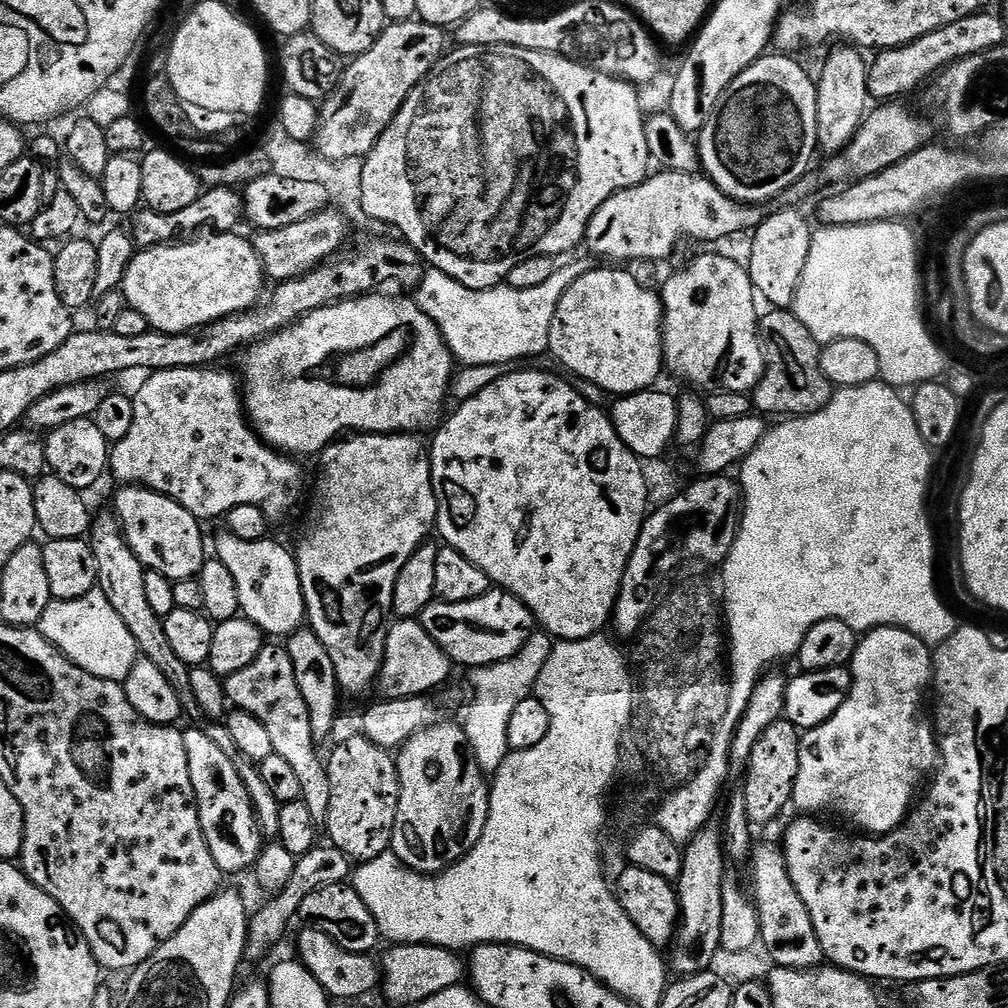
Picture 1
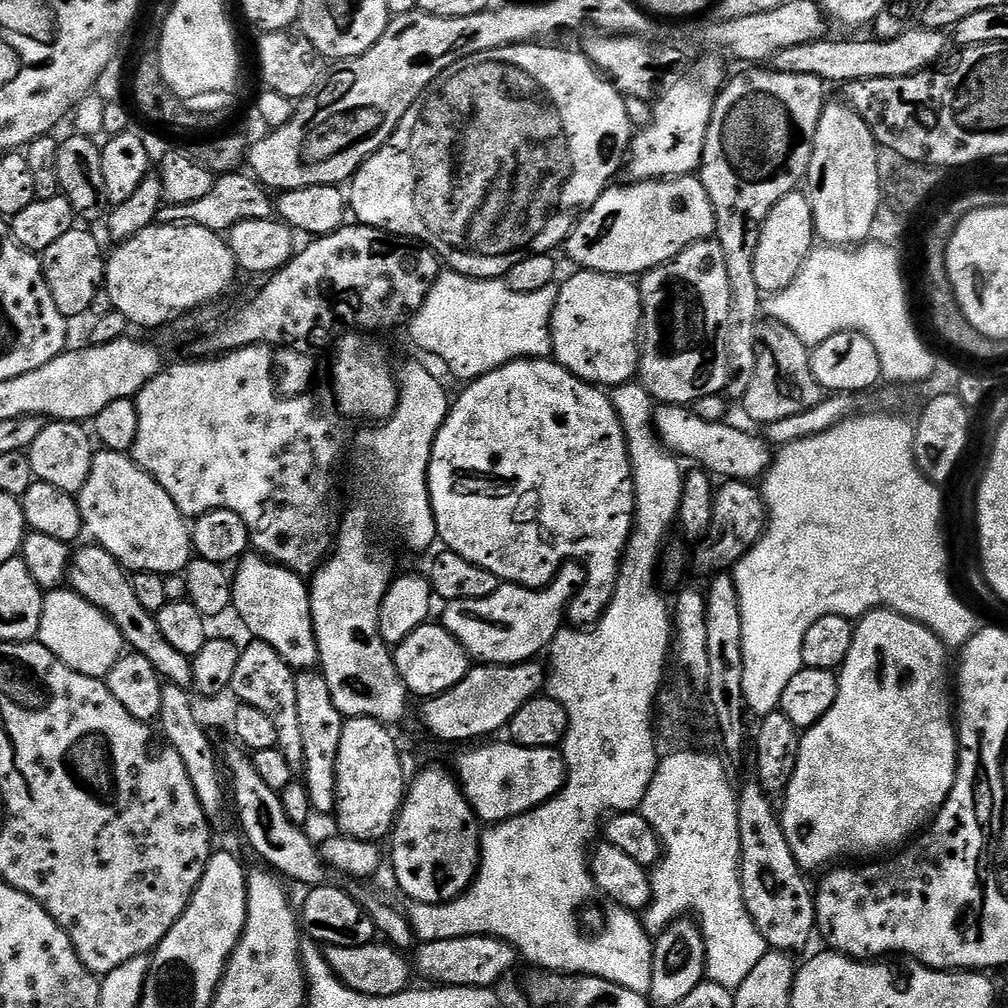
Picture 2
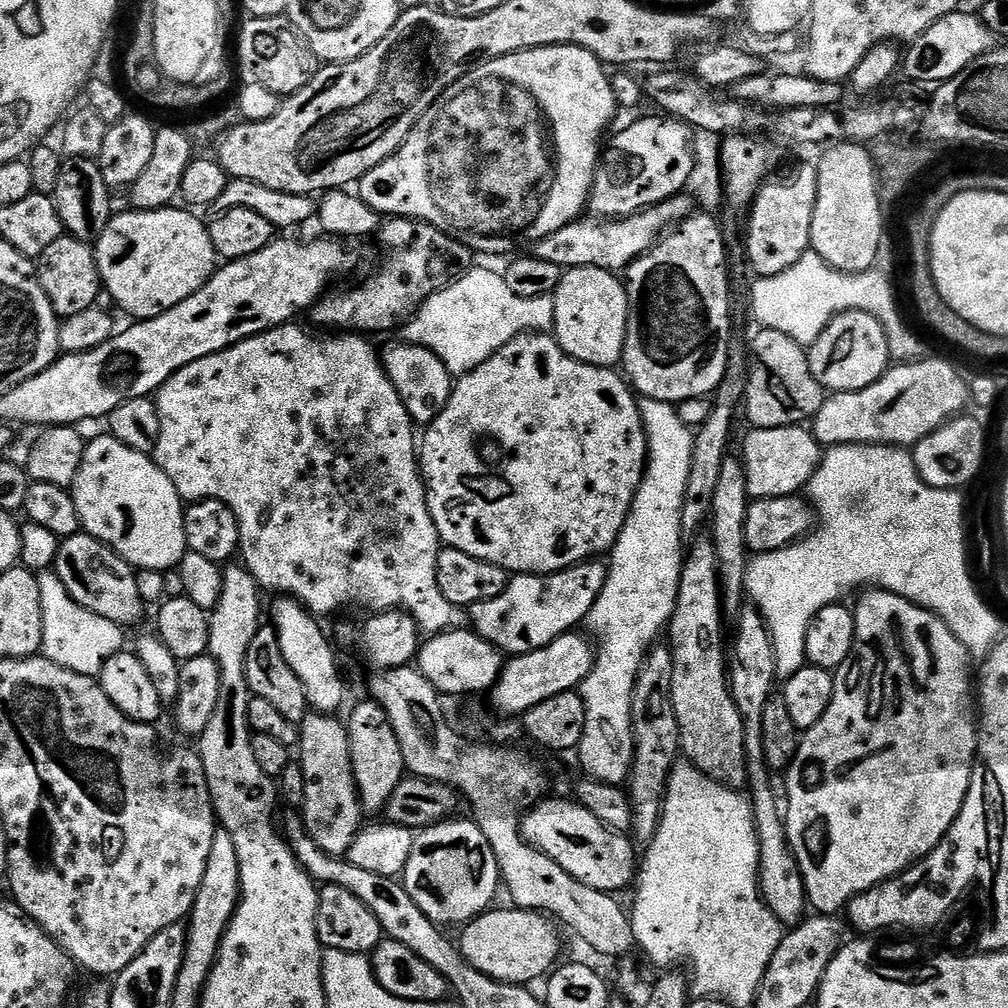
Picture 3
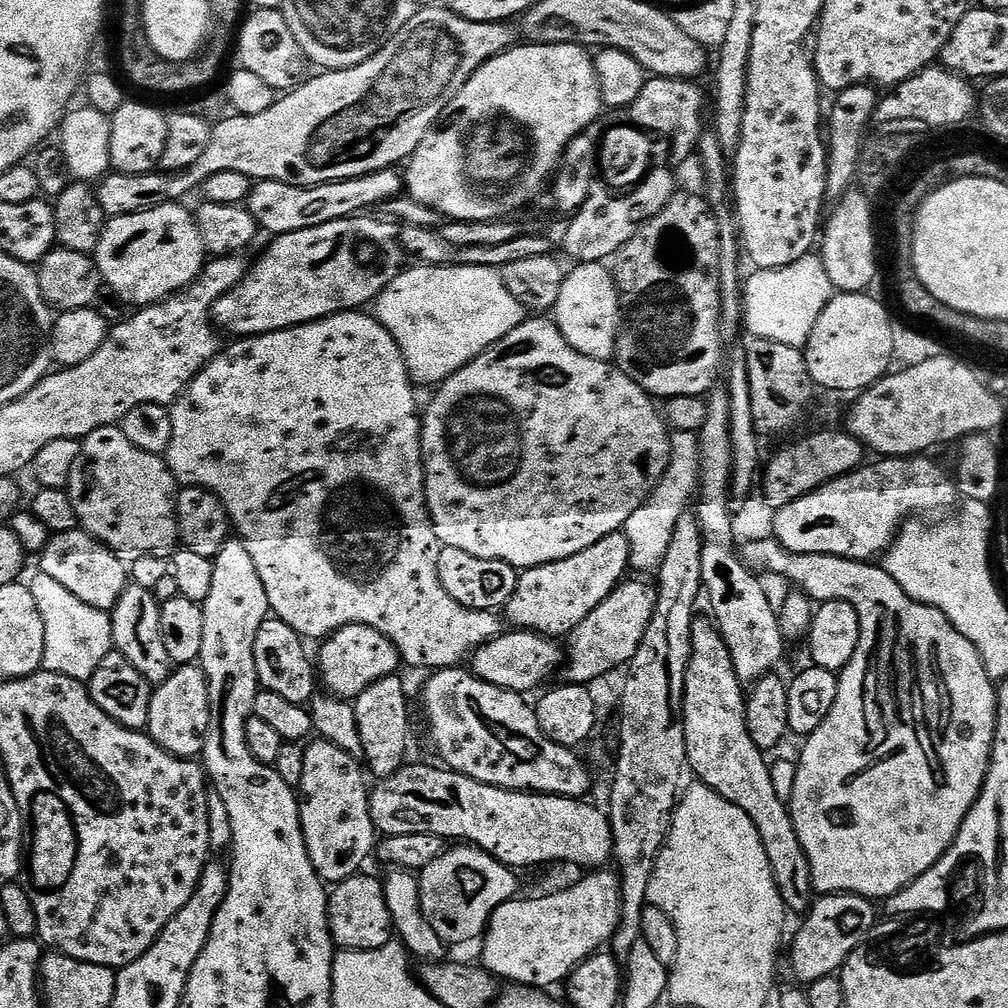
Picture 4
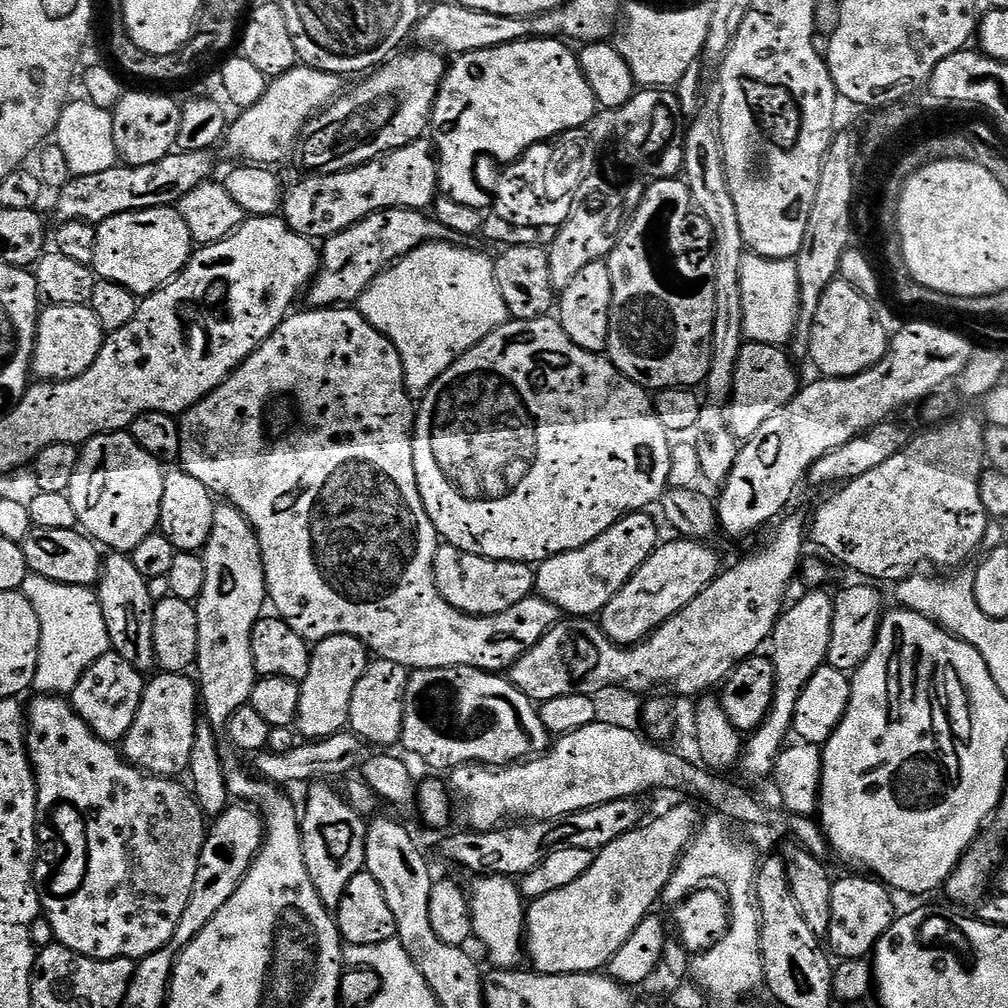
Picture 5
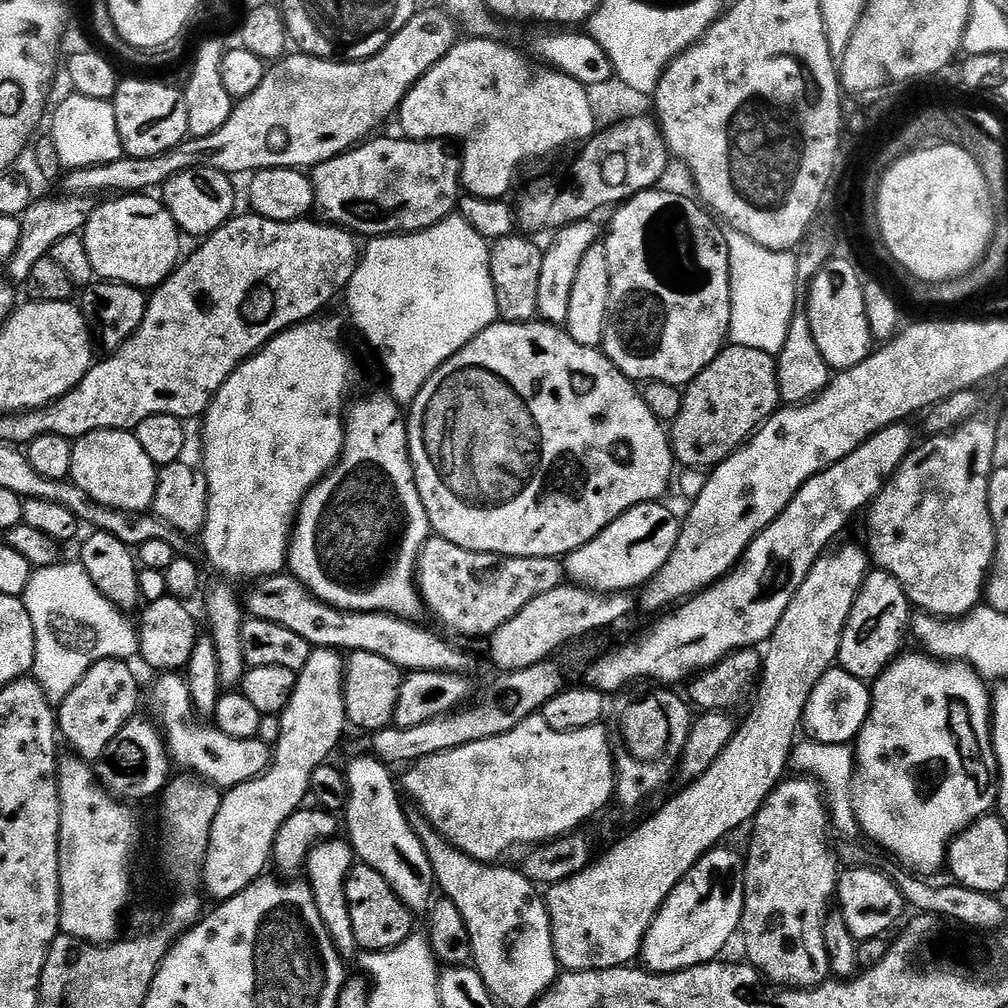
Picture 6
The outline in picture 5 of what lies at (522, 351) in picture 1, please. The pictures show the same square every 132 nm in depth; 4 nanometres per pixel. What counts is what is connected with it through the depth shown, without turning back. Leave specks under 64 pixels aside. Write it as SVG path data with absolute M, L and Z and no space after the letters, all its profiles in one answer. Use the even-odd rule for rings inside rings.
M421 244L384 269L358 297L358 311L388 337L398 350L404 367L404 387L412 394L423 394L459 356L486 339L509 319L508 307L498 290L493 257L483 256L469 246Z

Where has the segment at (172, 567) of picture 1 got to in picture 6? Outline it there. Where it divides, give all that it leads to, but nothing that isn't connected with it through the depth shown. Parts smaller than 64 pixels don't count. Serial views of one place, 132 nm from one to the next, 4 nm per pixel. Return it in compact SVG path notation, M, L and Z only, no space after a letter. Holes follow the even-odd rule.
M107 428L79 437L72 446L71 483L76 484L102 508L144 514L152 507L158 466L142 450L135 431Z

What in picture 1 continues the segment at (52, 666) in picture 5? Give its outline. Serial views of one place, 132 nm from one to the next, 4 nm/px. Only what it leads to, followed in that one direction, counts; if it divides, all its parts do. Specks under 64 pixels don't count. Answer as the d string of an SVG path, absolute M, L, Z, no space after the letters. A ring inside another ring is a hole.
M98 590L73 600L52 600L46 614L42 614L38 631L74 666L94 674L94 678L123 682L138 658L134 634L126 630L126 622L110 606L106 594Z

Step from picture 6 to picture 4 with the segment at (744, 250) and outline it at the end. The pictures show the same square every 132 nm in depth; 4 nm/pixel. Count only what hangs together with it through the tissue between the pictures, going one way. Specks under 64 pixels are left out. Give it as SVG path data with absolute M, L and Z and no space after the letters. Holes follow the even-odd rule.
M809 254L798 258L798 262L790 262L790 266L781 268L766 268L753 271L753 276L743 281L744 286L744 322L743 327L748 328L748 336L758 340L769 340L770 342L782 342L786 346L794 346L803 349L807 345L810 334L814 330L814 322L826 310L831 302L834 289L830 277L826 272L819 255Z

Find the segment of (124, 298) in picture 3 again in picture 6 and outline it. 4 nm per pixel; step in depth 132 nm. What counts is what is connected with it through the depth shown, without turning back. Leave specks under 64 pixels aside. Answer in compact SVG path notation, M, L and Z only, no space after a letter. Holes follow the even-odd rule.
M124 194L119 198L108 198L104 205L93 207L92 217L82 233L86 242L86 254L95 275L104 282L132 284L141 290L152 290L164 283L181 263L180 239L182 233L177 228L170 210L163 199L156 200L152 194Z

